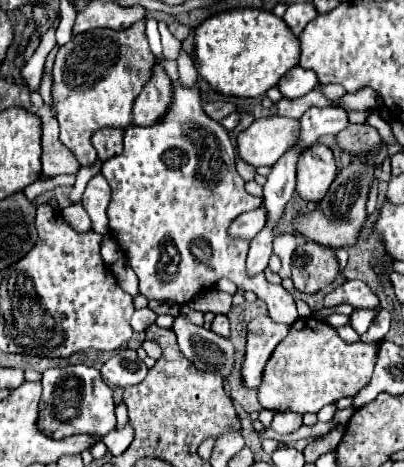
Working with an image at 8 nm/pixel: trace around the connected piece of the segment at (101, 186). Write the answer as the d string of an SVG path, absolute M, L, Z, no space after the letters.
M97 174L89 180L85 194L83 194L83 208L87 210L87 214L91 216L92 229L102 235L106 235L109 231L107 204L111 200L111 188L105 180L103 174Z

